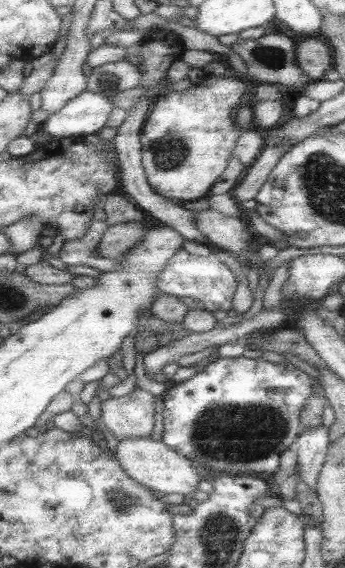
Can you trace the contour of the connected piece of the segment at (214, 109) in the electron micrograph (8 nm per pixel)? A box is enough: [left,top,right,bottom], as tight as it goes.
[140,73,246,201]

